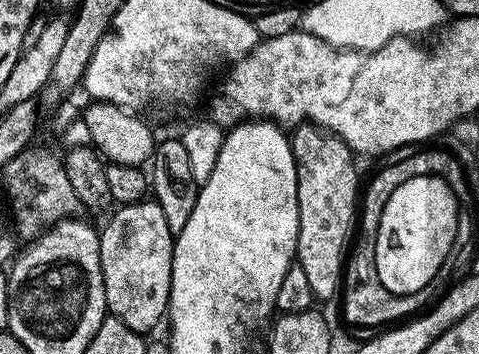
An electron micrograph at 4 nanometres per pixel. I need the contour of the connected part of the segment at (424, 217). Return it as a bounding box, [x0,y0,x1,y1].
[376,176,460,294]

